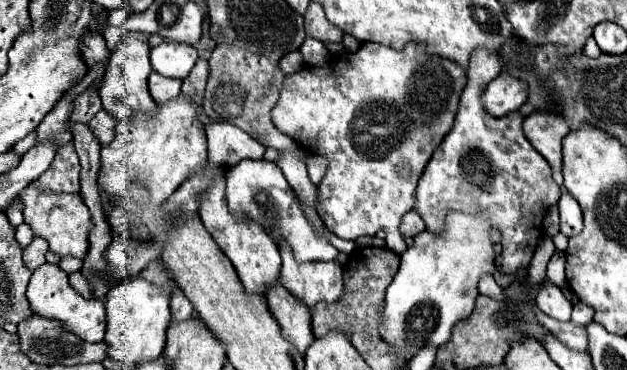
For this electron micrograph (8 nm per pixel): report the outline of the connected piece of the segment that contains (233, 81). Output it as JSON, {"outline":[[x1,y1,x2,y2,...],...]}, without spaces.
{"outline":[[221,43,215,47,209,59,209,79,203,109,211,121,227,121,231,125,237,125,265,147,275,147,277,151,297,149,299,145,291,137,279,133,279,129,271,125,269,111,279,99,283,79,285,73,281,71,279,61,273,61,265,55,249,53,237,45]]}

